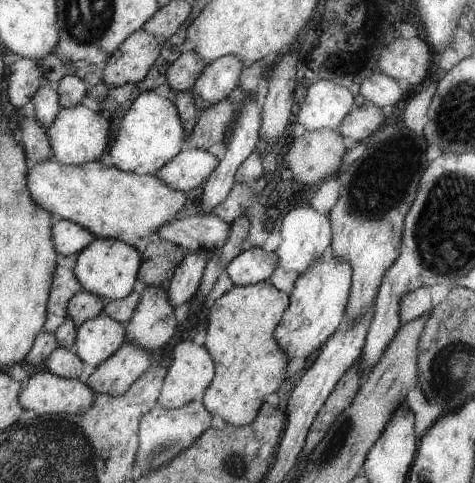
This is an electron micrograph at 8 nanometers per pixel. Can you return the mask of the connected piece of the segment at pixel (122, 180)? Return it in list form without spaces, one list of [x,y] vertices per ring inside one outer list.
[[[49,159],[29,170],[28,188],[32,198],[59,219],[69,220],[88,229],[94,236],[134,243],[151,237],[185,207],[187,195],[163,183],[157,175],[140,176],[120,168],[106,167],[100,161],[69,166]]]

